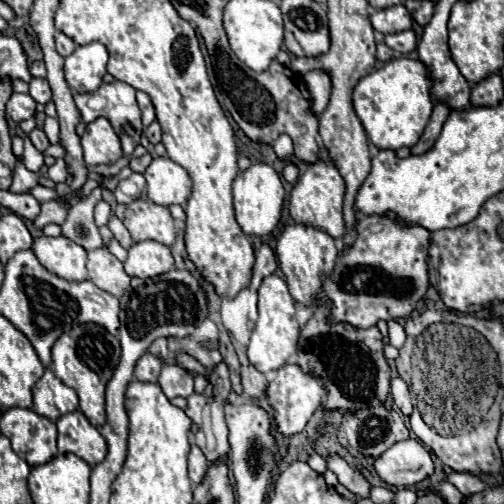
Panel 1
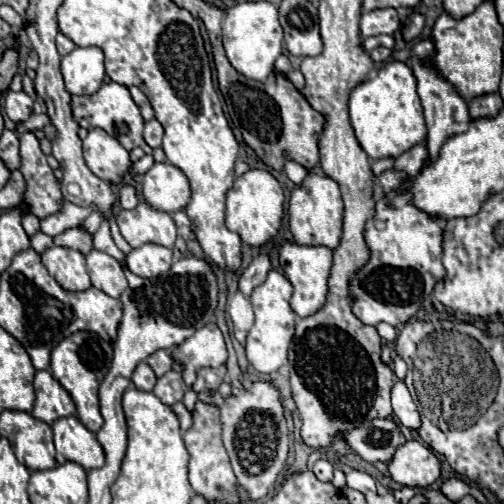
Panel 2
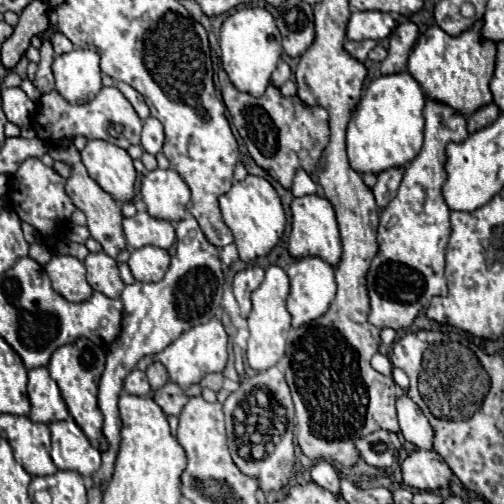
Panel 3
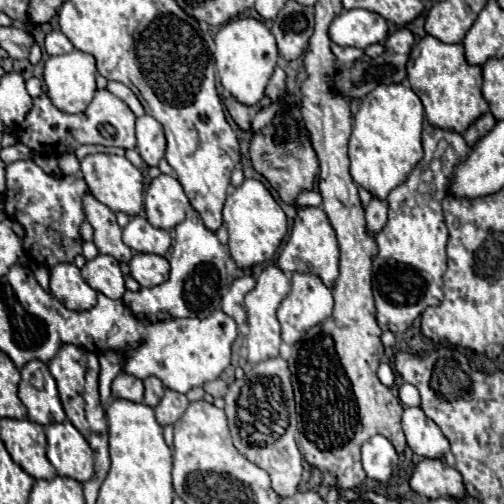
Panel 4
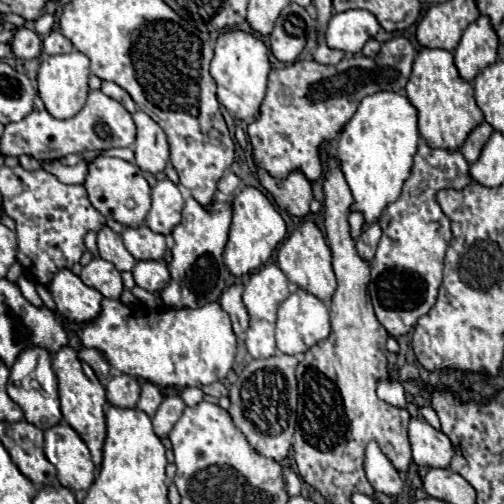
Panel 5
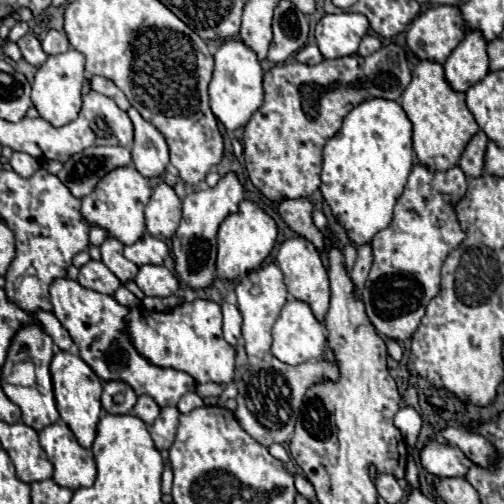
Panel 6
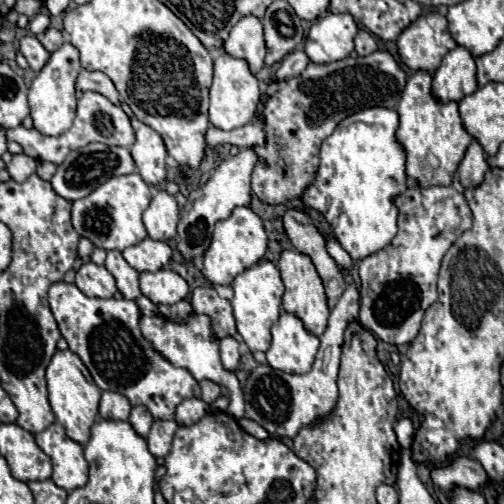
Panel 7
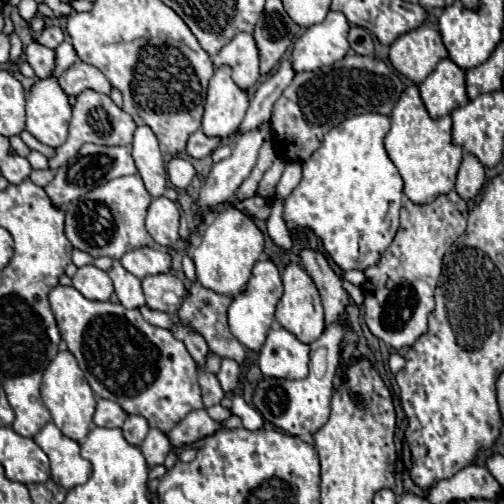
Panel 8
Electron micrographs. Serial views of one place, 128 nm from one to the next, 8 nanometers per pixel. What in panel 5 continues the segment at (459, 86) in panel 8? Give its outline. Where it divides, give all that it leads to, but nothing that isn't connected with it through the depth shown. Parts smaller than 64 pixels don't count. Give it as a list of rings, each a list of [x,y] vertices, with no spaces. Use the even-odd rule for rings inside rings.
[[[480,16],[466,28],[462,44],[458,44],[458,48],[454,50],[454,64],[460,78],[472,82],[480,70],[496,62],[496,50],[496,30],[490,26],[490,20],[486,16]]]

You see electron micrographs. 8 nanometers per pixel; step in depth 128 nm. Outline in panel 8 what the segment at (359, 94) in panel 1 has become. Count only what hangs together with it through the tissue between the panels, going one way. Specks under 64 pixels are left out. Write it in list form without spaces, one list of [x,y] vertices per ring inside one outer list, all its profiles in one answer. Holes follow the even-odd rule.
[[[360,114],[332,128],[320,148],[302,162],[302,180],[284,200],[284,222],[292,234],[312,232],[342,272],[376,266],[398,230],[402,178],[384,150],[390,118]]]

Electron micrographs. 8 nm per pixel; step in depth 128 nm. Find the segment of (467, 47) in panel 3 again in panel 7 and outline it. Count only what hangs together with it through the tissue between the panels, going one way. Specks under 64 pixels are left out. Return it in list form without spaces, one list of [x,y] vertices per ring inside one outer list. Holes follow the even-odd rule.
[[[414,72],[402,92],[400,104],[396,108],[400,124],[396,130],[396,140],[406,152],[406,176],[412,178],[420,188],[428,186],[448,186],[456,174],[456,168],[470,146],[472,138],[464,130],[458,104],[440,104],[432,98],[432,76],[428,72]]]

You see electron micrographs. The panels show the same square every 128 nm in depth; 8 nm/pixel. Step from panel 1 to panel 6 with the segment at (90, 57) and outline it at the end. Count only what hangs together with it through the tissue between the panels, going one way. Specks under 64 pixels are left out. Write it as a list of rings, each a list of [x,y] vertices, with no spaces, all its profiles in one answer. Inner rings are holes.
[[[70,48],[68,52],[48,56],[48,60],[38,68],[32,82],[32,104],[36,106],[40,118],[48,120],[54,128],[70,124],[76,120],[82,106],[82,82],[84,82],[84,54]]]

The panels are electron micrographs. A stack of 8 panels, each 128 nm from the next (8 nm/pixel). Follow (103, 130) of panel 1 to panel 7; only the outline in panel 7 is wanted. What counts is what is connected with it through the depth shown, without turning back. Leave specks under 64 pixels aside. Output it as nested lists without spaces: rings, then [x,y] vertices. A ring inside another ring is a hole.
[[[134,172],[128,176],[114,176],[100,184],[90,196],[72,202],[72,226],[82,238],[88,238],[96,248],[104,250],[124,250],[147,237],[142,222],[142,213],[150,204],[152,190]],[[126,214],[126,216],[124,216]]]

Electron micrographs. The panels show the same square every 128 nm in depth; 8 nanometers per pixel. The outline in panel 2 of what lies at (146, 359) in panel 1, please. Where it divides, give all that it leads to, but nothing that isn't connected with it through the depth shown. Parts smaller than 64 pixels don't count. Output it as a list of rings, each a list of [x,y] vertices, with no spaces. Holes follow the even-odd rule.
[[[140,362],[132,374],[132,382],[138,390],[144,390],[144,392],[150,392],[156,384],[156,376],[152,372],[152,368],[146,364],[146,362]]]

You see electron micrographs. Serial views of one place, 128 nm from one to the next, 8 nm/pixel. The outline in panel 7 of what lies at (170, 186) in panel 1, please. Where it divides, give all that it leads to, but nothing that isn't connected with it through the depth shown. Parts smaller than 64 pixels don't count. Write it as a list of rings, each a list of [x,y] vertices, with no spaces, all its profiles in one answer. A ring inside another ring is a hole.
[[[158,190],[150,206],[144,210],[144,226],[148,230],[148,236],[160,242],[168,242],[176,238],[178,220],[180,214],[178,214],[176,198],[170,196],[166,190]]]

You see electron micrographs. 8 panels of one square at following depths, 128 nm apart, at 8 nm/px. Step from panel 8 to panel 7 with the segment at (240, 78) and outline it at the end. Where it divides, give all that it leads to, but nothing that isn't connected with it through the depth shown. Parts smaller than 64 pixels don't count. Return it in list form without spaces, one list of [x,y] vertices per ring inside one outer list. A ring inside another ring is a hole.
[[[254,16],[242,18],[230,32],[230,38],[224,42],[224,52],[232,58],[246,60],[252,74],[258,74],[264,66],[264,34],[262,34],[262,22]]]

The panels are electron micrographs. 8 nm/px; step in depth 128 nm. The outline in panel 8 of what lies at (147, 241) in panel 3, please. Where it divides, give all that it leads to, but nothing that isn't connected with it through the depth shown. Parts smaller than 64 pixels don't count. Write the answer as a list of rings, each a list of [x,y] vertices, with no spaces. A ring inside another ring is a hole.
[[[146,246],[126,252],[120,258],[120,264],[136,278],[164,274],[164,272],[170,272],[170,268],[172,268],[172,260],[170,260],[170,254],[166,250],[146,248]]]

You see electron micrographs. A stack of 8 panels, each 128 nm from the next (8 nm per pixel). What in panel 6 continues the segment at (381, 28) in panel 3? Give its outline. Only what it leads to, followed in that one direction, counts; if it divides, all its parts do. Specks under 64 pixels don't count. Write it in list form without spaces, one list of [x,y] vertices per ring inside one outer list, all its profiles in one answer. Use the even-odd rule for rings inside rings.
[[[340,12],[326,14],[314,30],[316,46],[324,58],[342,58],[358,50],[360,40],[368,34],[368,20],[364,14]]]

